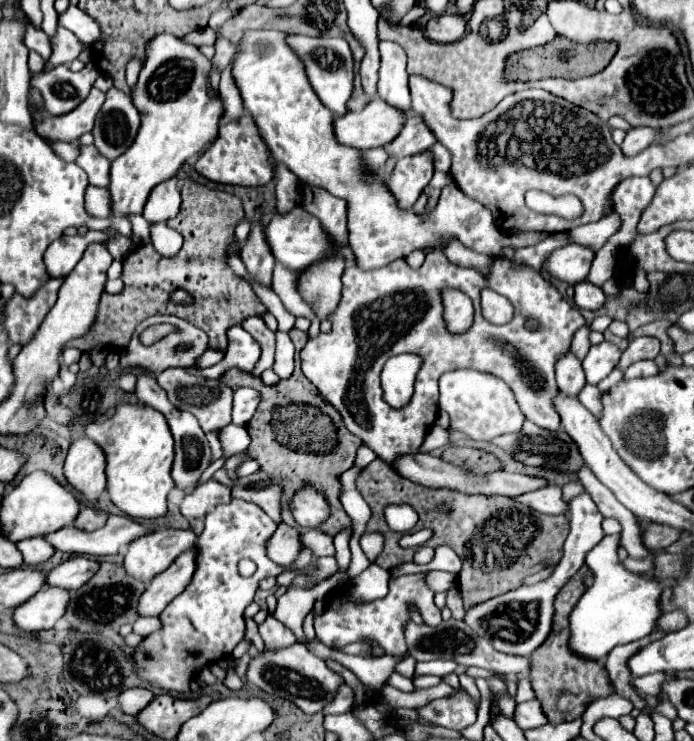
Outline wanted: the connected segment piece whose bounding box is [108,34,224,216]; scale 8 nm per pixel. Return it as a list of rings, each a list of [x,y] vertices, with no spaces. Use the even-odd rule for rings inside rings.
[[[172,34],[156,36],[156,42],[146,44],[146,62],[140,70],[136,86],[130,90],[132,104],[140,112],[140,132],[134,144],[112,162],[110,170],[110,192],[112,192],[112,212],[114,214],[142,214],[142,208],[148,200],[150,190],[172,178],[178,168],[196,152],[200,152],[206,144],[214,142],[218,136],[218,124],[224,114],[222,100],[210,88],[210,68],[212,62],[200,54],[200,50],[192,44],[182,42]]]

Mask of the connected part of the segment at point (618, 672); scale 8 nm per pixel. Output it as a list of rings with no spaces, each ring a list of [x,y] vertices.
[[[652,632],[650,636],[646,636],[644,640],[638,642],[630,642],[624,646],[616,646],[608,658],[606,658],[606,670],[610,674],[610,680],[614,684],[614,690],[618,696],[624,696],[628,700],[632,700],[632,704],[642,710],[644,706],[648,706],[634,690],[630,684],[630,672],[628,672],[628,656],[632,656],[632,652],[636,652],[636,648],[644,648],[644,644],[650,644],[652,640],[658,640],[660,636],[664,636],[664,632]]]

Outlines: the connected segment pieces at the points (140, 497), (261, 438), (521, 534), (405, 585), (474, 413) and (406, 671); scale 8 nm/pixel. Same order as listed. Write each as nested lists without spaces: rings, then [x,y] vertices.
[[[120,404],[86,424],[86,436],[106,452],[106,476],[112,502],[132,518],[158,518],[168,512],[166,496],[174,488],[170,476],[174,440],[162,412],[144,404]]]
[[[293,328],[288,334],[295,346],[295,368],[292,378],[280,380],[276,386],[266,386],[264,382],[256,380],[248,372],[234,368],[222,376],[222,382],[234,390],[240,386],[250,386],[262,394],[258,412],[248,424],[248,432],[252,436],[252,444],[248,448],[250,458],[258,460],[264,472],[274,474],[274,482],[288,488],[288,494],[292,494],[294,488],[300,488],[304,484],[310,484],[320,494],[324,494],[330,506],[330,516],[328,520],[324,520],[326,524],[320,530],[336,536],[342,528],[352,524],[338,500],[340,474],[354,466],[356,450],[362,446],[362,440],[352,432],[348,432],[348,428],[342,422],[336,422],[336,418],[332,422],[330,416],[336,412],[302,374],[299,354],[308,341],[308,333]]]
[[[390,466],[388,468],[364,468],[356,480],[358,490],[362,492],[362,496],[366,498],[366,502],[372,508],[372,518],[366,526],[366,532],[382,532],[386,536],[386,544],[384,544],[384,552],[380,554],[380,558],[376,560],[378,566],[382,566],[384,570],[390,570],[396,564],[404,564],[404,562],[412,562],[412,556],[416,554],[416,550],[406,550],[398,546],[398,532],[392,532],[384,520],[384,508],[390,504],[408,504],[418,512],[418,524],[416,526],[430,526],[436,530],[434,538],[430,540],[430,546],[442,546],[436,544],[442,542],[446,546],[450,546],[462,560],[462,572],[458,574],[458,586],[460,586],[460,594],[464,600],[464,608],[472,608],[476,604],[482,604],[484,600],[490,600],[492,596],[510,592],[518,586],[522,586],[522,578],[524,572],[532,574],[536,570],[544,570],[544,568],[554,568],[560,558],[562,558],[562,548],[564,548],[564,540],[568,536],[568,516],[548,516],[548,514],[540,514],[540,512],[532,512],[528,508],[524,508],[522,504],[518,504],[514,498],[506,498],[506,496],[466,496],[460,492],[452,492],[452,490],[432,490],[432,488],[424,488],[420,484],[412,484],[410,480],[404,480],[402,476],[398,476]]]
[[[402,574],[402,576],[390,578],[388,596],[380,600],[364,602],[364,604],[352,604],[352,600],[342,596],[342,592],[332,592],[326,598],[324,614],[314,618],[316,640],[330,648],[340,648],[352,642],[360,642],[362,638],[370,638],[370,640],[376,640],[386,652],[404,654],[406,652],[404,624],[410,622],[412,610],[422,614],[425,624],[429,626],[439,626],[442,622],[440,608],[434,604],[434,590],[426,584],[426,574]]]
[[[454,370],[440,376],[440,410],[448,412],[452,430],[460,430],[472,440],[492,440],[500,434],[518,432],[524,422],[512,390],[500,378],[478,370]]]
[[[408,656],[396,665],[395,672],[411,678],[414,675],[415,666],[416,660],[411,656]]]

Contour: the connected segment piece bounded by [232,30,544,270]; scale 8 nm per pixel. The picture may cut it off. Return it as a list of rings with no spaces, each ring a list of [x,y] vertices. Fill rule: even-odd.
[[[256,30],[246,32],[240,52],[234,58],[232,76],[240,88],[244,108],[256,120],[260,136],[268,144],[272,158],[286,164],[302,184],[324,188],[332,196],[348,204],[348,244],[356,254],[356,264],[362,270],[384,268],[398,258],[406,258],[414,250],[444,248],[452,238],[460,240],[466,248],[488,254],[490,258],[502,256],[504,246],[524,248],[542,242],[542,232],[508,230],[502,232],[494,224],[494,216],[480,202],[470,200],[456,184],[442,190],[434,210],[416,214],[412,208],[402,210],[390,194],[382,176],[374,176],[362,162],[362,150],[338,144],[334,136],[334,114],[320,102],[308,82],[304,62],[288,46],[284,32]]]

